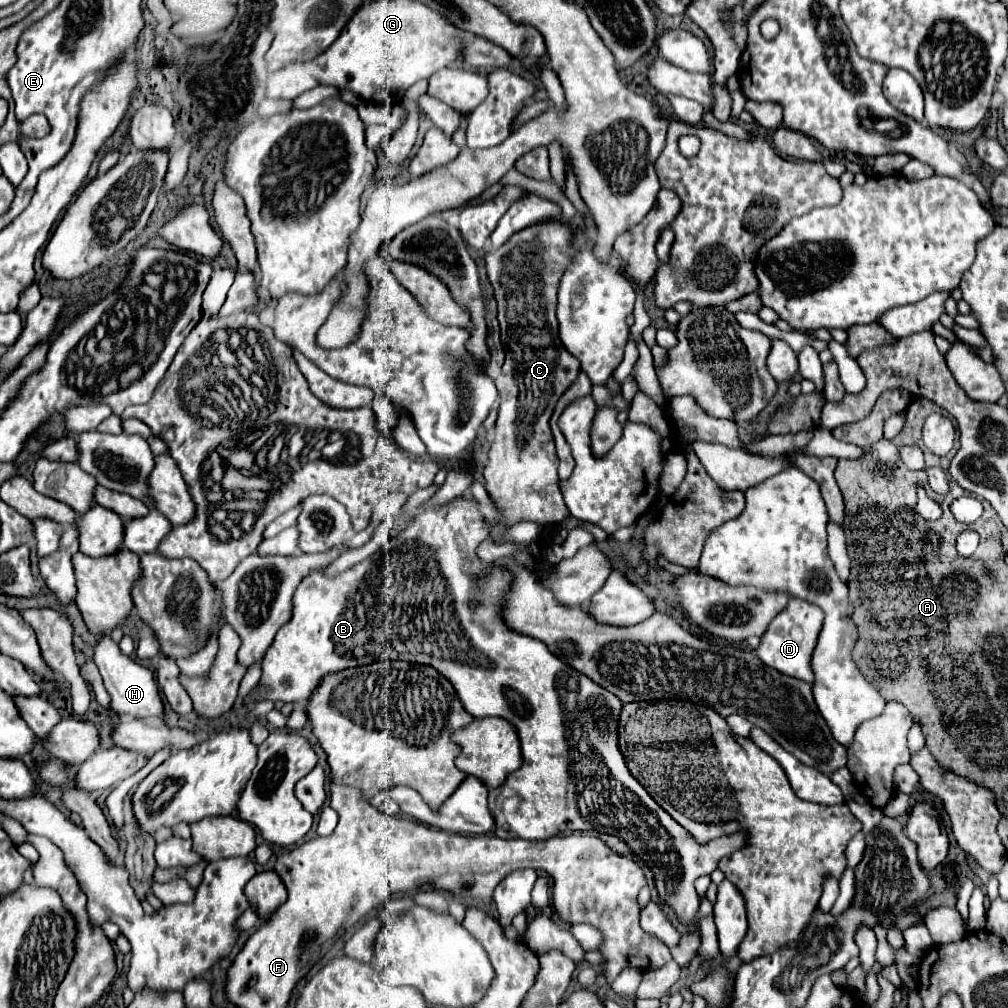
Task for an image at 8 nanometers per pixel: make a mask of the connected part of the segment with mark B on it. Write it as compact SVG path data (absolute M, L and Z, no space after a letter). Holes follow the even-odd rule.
M456 498L442 508L426 510L408 526L408 530L396 538L390 538L376 554L372 554L372 558L366 558L336 576L328 576L326 568L318 568L304 576L292 598L294 610L290 622L278 630L278 636L266 650L262 660L262 678L258 682L260 692L252 704L270 700L273 703L292 702L302 706L312 690L320 684L322 676L342 668L372 664L376 660L430 664L434 670L446 676L450 684L454 684L454 690L458 692L458 698L468 714L476 718L506 718L520 732L524 764L504 780L502 788L516 790L522 802L514 810L504 808L498 812L494 810L494 798L498 796L500 788L490 790L490 808L496 820L494 834L498 838L548 840L564 832L592 830L598 834L616 836L624 840L632 848L632 854L644 860L652 870L660 902L674 912L682 926L690 926L700 904L700 896L694 890L694 880L702 874L712 874L718 868L722 856L744 848L746 832L738 830L730 836L712 840L710 844L698 844L698 840L694 840L686 828L682 828L670 818L668 812L654 804L642 784L630 776L624 756L618 750L616 726L622 702L584 674L562 664L540 640L534 640L532 636L518 636L518 632L506 628L506 622L502 616L498 616L502 592L510 588L510 572L502 572L502 568L490 568L490 564L478 560L476 548L486 536L484 531L490 531L490 525L484 521L478 504L466 498ZM478 593L482 595L483 603L472 608L470 602Z

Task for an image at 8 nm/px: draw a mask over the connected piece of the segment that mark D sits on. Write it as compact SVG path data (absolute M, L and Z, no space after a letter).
M788 598L788 604L782 612L778 612L778 616L770 622L770 628L766 630L766 634L760 640L760 646L756 648L756 656L770 668L804 680L804 682L812 682L814 676L810 672L810 654L816 646L816 638L818 632L822 628L822 610L816 604L810 604L806 600L800 598Z

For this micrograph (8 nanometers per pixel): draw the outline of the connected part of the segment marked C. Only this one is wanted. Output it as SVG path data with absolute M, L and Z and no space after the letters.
M566 218L542 220L542 224L532 224L516 232L502 248L486 254L486 270L498 302L498 322L506 360L496 378L500 410L484 478L506 526L532 520L546 528L560 524L568 516L558 486L558 456L548 420L556 400L580 372L578 360L574 360L558 340L556 320L556 292L560 278L576 256L576 230L578 228Z

